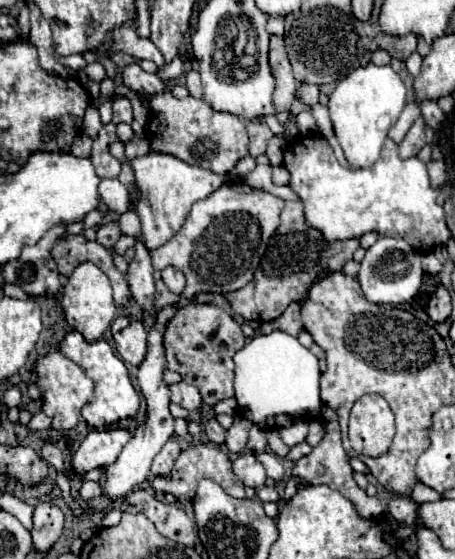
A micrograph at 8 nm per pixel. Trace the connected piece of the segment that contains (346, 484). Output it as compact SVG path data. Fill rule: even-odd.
M322 405L320 417L322 417L322 421L324 421L326 435L324 435L324 439L312 449L310 455L306 455L306 457L302 457L300 461L296 461L294 475L300 479L300 483L310 483L310 485L320 485L320 483L324 483L324 485L328 485L328 487L332 487L332 489L344 493L344 497L348 497L348 499L356 505L356 511L358 511L362 517L368 517L368 519L380 517L382 511L384 511L382 503L380 503L378 499L368 497L366 491L360 489L360 487L356 485L356 481L352 479L352 467L348 465L348 455L346 455L346 451L344 451L344 447L342 447L340 427L338 427L338 417L336 417L336 413L334 413L330 407Z

